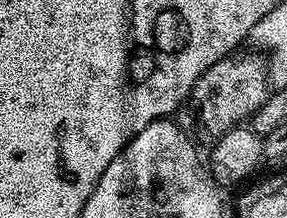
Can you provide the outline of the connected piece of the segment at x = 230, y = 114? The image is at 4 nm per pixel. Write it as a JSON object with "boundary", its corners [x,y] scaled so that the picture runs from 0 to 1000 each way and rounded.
{"boundary":[[[812,243],[732,317],[718,317],[718,335],[690,353],[669,413],[666,468],[683,468],[697,564],[739,628],[763,628],[805,583],[840,578],[854,555],[875,550],[878,523],[934,459],[941,349],[930,284],[902,248],[836,248]]]}

